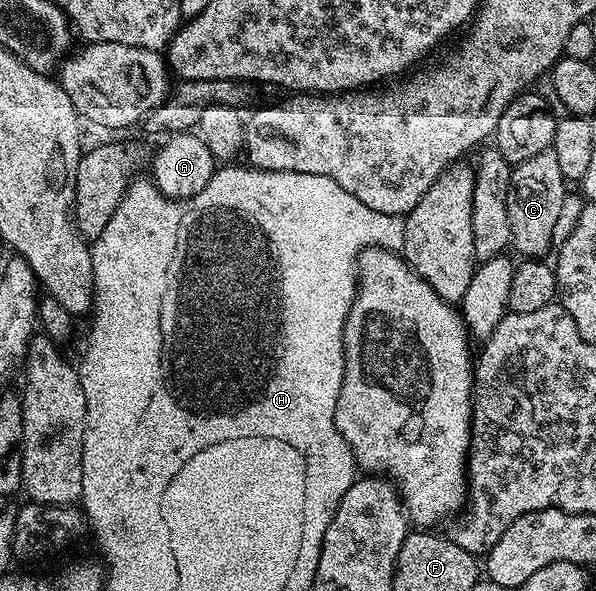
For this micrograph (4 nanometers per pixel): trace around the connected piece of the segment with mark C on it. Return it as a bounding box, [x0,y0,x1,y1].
[507,148,567,260]

